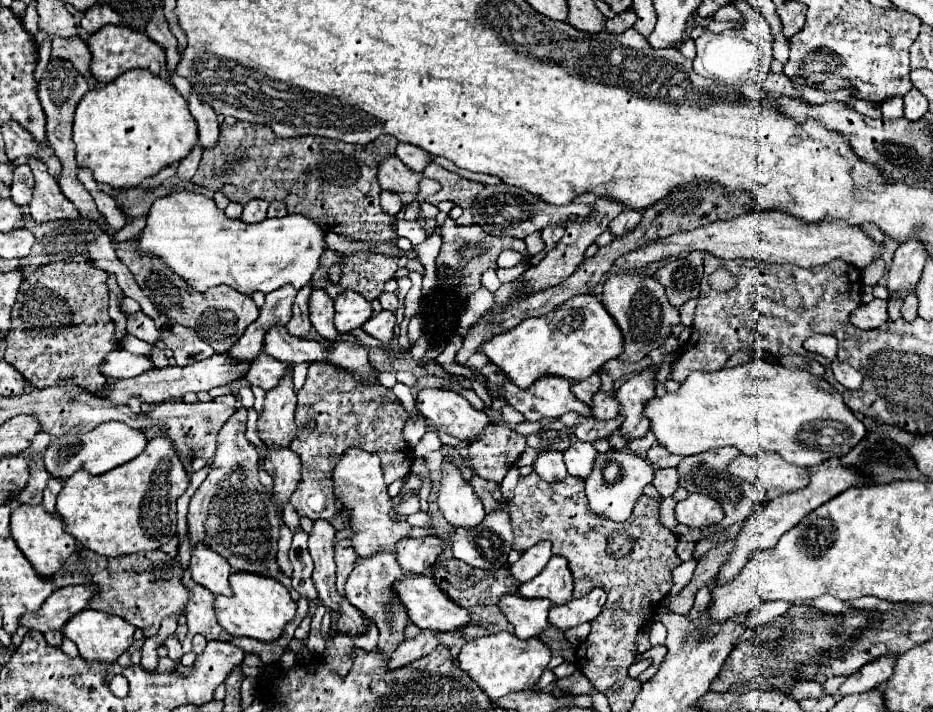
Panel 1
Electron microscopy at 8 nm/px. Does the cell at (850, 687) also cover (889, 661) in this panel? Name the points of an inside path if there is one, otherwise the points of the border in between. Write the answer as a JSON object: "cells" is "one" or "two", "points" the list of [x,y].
{"cells":"one","points":[[877,669]]}

